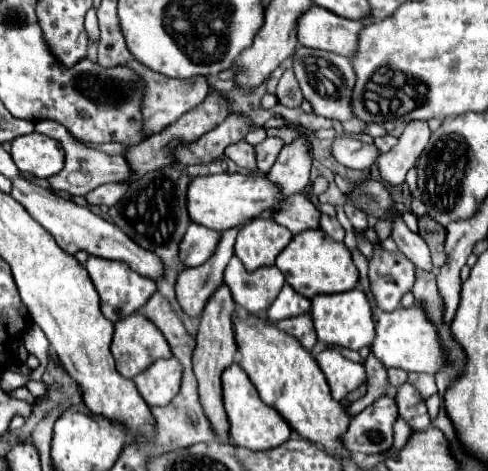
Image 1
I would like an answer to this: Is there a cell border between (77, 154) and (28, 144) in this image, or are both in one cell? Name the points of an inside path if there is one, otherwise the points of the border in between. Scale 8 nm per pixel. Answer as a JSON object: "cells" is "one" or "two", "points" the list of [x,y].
{"cells":"two","points":[[34,132],[42,133],[47,135],[47,137],[60,141],[66,153],[64,169],[57,173],[57,175],[47,179]]}

